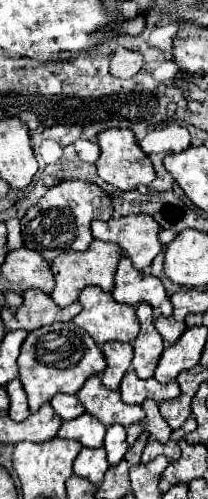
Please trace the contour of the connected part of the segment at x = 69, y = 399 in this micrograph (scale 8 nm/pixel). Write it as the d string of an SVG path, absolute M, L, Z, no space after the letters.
M59 393L59 395L55 395L51 399L51 405L53 405L55 413L59 413L59 417L65 419L65 421L67 419L75 419L75 417L85 413L83 405L79 403L79 399L75 395L63 395L63 393Z

